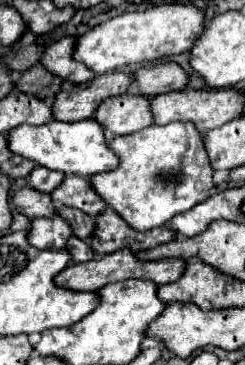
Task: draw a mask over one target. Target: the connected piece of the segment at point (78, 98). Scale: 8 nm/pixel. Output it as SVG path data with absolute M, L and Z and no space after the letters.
M112 72L96 76L92 82L76 84L62 88L54 100L54 118L56 120L82 120L94 116L100 102L110 96L124 94L130 90L134 76L130 72Z

